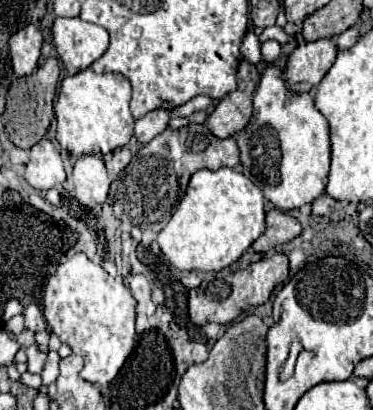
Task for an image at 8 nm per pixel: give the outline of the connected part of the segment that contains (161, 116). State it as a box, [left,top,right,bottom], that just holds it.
[135,109,169,145]

